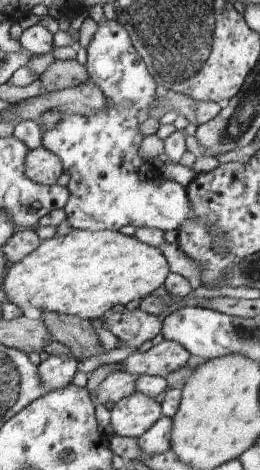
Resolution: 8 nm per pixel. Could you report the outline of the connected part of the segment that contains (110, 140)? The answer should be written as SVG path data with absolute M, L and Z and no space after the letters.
M117 20L103 21L87 47L87 63L90 80L103 89L109 101L109 109L91 116L62 115L61 122L55 130L44 133L43 146L54 152L63 163L64 169L70 174L67 187L70 189L71 200L64 208L68 221L74 229L118 231L125 225L137 228L158 228L163 232L179 230L187 221L196 215L192 207L188 189L175 181L167 181L159 170L139 155L144 137L139 127L148 119L148 111L155 102L158 81L155 80L149 65L142 59L141 53L134 47L130 33Z

